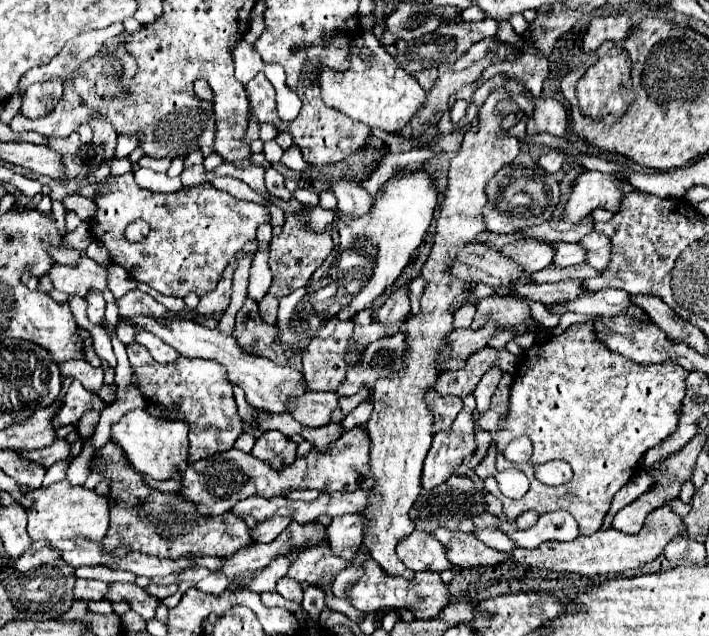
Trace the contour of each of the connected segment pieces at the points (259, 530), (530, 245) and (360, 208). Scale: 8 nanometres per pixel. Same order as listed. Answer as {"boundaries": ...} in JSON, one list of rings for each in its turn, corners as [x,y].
{"boundaries":[[[[273,516],[273,518],[257,524],[251,530],[251,538],[253,538],[253,542],[271,542],[287,528],[289,522],[291,522],[289,516],[287,518],[285,516]]],[[[527,238],[523,242],[505,246],[501,250],[505,256],[513,258],[519,262],[527,272],[539,272],[545,266],[553,262],[555,256],[555,246],[549,240],[537,240],[537,238]]],[[[341,180],[331,186],[331,192],[337,198],[337,210],[349,218],[363,218],[367,210],[371,210],[375,198],[367,194],[361,186],[355,186],[347,180]]]]}

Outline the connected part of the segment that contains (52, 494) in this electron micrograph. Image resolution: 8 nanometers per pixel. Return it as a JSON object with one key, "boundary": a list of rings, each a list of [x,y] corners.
{"boundary":[[[67,480],[55,482],[47,488],[35,490],[35,506],[27,510],[29,526],[27,532],[35,540],[31,550],[39,550],[43,546],[53,546],[55,550],[73,550],[75,538],[87,538],[91,542],[103,542],[109,530],[109,496],[101,496],[95,490],[83,486],[71,486]]]}

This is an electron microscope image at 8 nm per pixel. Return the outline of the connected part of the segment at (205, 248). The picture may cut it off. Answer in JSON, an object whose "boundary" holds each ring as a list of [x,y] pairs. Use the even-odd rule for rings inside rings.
{"boundary":[[[133,172],[119,176],[95,202],[99,210],[91,222],[91,232],[95,240],[107,246],[111,262],[123,268],[137,266],[137,282],[145,282],[153,290],[177,298],[185,298],[190,292],[201,297],[215,290],[227,262],[237,250],[243,250],[247,242],[255,240],[261,222],[269,222],[269,210],[261,204],[237,200],[211,184],[165,194],[139,188],[133,180]],[[137,218],[145,220],[151,230],[141,242],[129,242],[125,238],[125,228]]]}

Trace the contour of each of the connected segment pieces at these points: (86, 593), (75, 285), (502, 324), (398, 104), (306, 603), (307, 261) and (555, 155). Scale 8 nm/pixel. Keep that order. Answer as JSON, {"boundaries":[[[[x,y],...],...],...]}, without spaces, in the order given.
{"boundaries":[[[[79,578],[75,584],[75,598],[77,600],[103,600],[107,588],[109,588],[109,584],[105,584],[105,582]]],[[[85,254],[81,256],[77,266],[61,266],[55,264],[49,272],[47,272],[53,280],[53,286],[65,294],[77,294],[77,296],[85,296],[89,290],[107,290],[107,280],[109,280],[109,272],[107,266],[97,264],[95,260],[87,258]]],[[[489,296],[477,302],[477,314],[473,318],[471,328],[481,328],[487,320],[495,318],[499,328],[511,328],[517,326],[521,322],[525,322],[529,318],[529,308],[527,304],[523,304],[521,300],[509,298],[509,296]]],[[[361,32],[351,42],[351,70],[345,74],[323,70],[319,78],[321,98],[327,106],[333,106],[353,120],[367,124],[369,128],[381,128],[391,134],[405,130],[415,112],[425,104],[427,94],[419,82],[405,72],[395,58],[383,50],[373,32]]],[[[309,586],[309,588],[305,588],[305,598],[303,598],[301,604],[303,604],[305,612],[307,612],[313,620],[317,620],[319,614],[323,612],[323,608],[325,608],[325,590],[321,590],[319,586]]],[[[287,216],[287,222],[285,222],[281,234],[271,240],[269,266],[273,272],[273,284],[271,284],[267,296],[258,302],[259,313],[264,322],[276,324],[279,298],[291,294],[297,288],[305,287],[311,274],[321,266],[321,262],[324,262],[333,249],[334,243],[330,228],[321,234],[313,234],[313,232],[309,232],[307,226],[303,226],[303,222],[297,216]]],[[[545,150],[541,156],[539,156],[539,164],[545,172],[559,172],[563,168],[563,160],[565,160],[565,154],[563,150]]]]}

